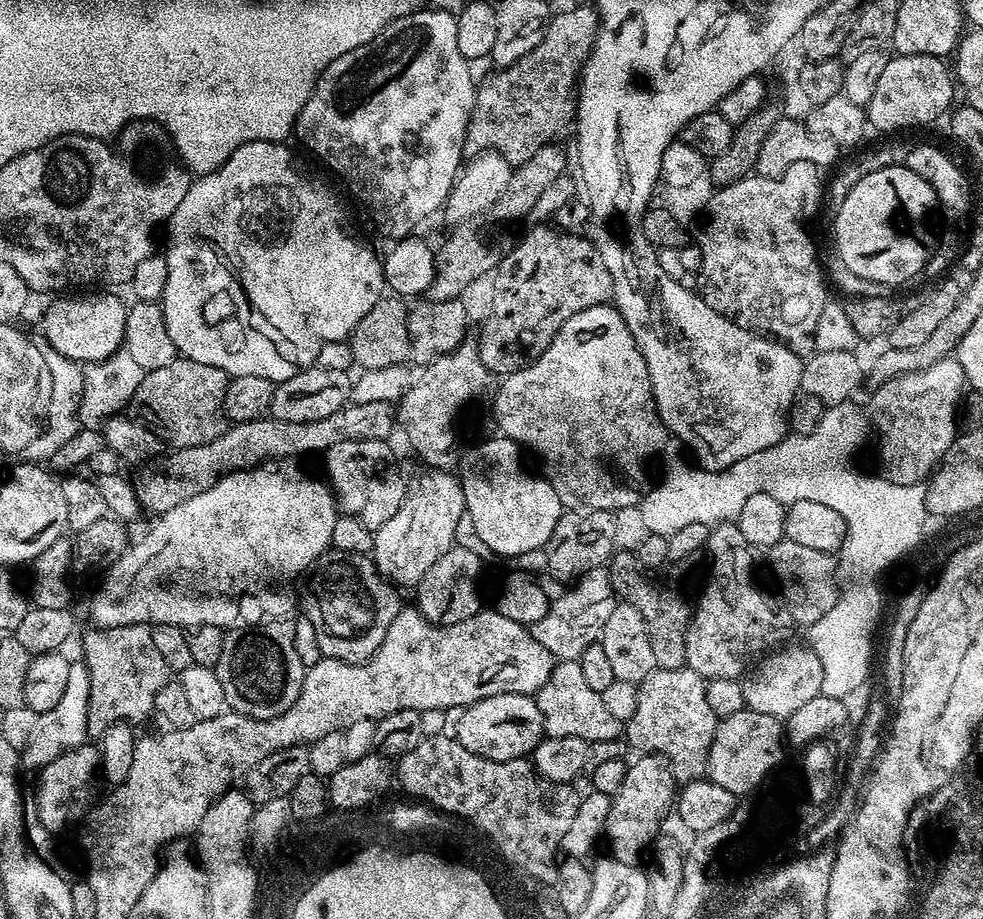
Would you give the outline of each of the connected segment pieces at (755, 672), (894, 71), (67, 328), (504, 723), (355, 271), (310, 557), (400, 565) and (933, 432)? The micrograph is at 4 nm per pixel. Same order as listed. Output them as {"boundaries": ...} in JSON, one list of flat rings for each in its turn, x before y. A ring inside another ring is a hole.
{"boundaries":[[[780,646,769,651,747,673,743,681,745,705,753,708,758,714,787,718,790,714,794,714,794,710,798,710,803,703,810,702,810,698,819,696,822,690,822,662,818,662,818,654,814,654,808,646,784,647]],[[896,54,889,58,866,109,869,125,880,132,892,132,895,128,932,124,944,111,947,113,953,107,954,76,944,64,941,57,930,54]],[[72,296,69,300,56,300,48,308,44,316,43,339,47,344,70,360,77,362,104,361,122,348,124,331,126,330,128,308,116,296]],[[494,694,494,698,482,698,467,705,457,716,460,717,456,720,454,735,458,743,466,746,470,754,478,754,482,758,498,762,531,757,546,736,542,710,538,710,532,696]],[[255,140,238,146,238,150,234,150,234,154,226,158,226,162,222,162,222,166,193,179,186,190,186,198,178,205,176,214,166,225,166,255,170,266,170,278,166,278,162,301,166,330,173,339,177,353,183,359,206,362,206,366,218,366,229,377,258,374,273,382,294,378,294,374,313,367,319,358,319,351,326,343,351,337,354,326,358,326,358,322,362,322,362,318,370,314,371,308,382,299,386,288,381,257,376,257,374,249,360,245,343,202,336,200,335,194,328,192,327,186,320,184,318,177,311,176,302,165,296,164,296,156,288,152,288,146,287,143,274,140]],[[292,458,267,460,256,468,231,472,230,475,223,476,214,486,202,490,202,494,194,494,194,498,186,498,186,502,182,502,181,505,169,510,169,512,163,513,157,519,160,521,136,545,133,543,126,552,117,555,107,566,103,573,105,576,104,581,100,584,100,589,88,600,88,616,92,619,91,623,97,628,113,628,126,624,147,624,149,626,176,624,183,629,205,624,227,630,246,624,260,624,263,620,275,617,279,613,276,611,284,604,283,588,287,584,294,583,304,571,307,573,319,561,320,557,329,551,334,534,334,522,338,515,338,508,334,503,334,496,329,485,324,482,319,484,318,481,311,480,296,464,299,463]],[[445,476,448,477,407,477,404,498,398,510,373,533,370,554,382,575,398,586,414,586,434,562,454,546,458,519,466,511,464,491,457,477]],[[954,358,939,360,922,370,887,380,875,391,870,420,875,431,876,428,880,431,884,479,907,488,927,481,933,469,951,453,958,435,956,407,960,404,960,395,966,392,962,366]]]}

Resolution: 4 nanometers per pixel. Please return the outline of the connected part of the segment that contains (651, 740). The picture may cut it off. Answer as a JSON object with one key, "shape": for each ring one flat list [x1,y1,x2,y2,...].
{"shape":[[686,666,674,670,656,667,638,686,638,707,634,709,634,718,626,722,626,743,629,749,637,753,666,757,672,775,681,781,698,780,708,771,708,755,714,742,717,723,716,714,709,705,707,683,703,676,694,674,694,670]]}

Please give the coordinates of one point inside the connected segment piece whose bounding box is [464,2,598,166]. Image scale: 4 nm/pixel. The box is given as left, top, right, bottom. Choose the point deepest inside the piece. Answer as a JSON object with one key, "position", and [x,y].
{"position":[518,109]}

